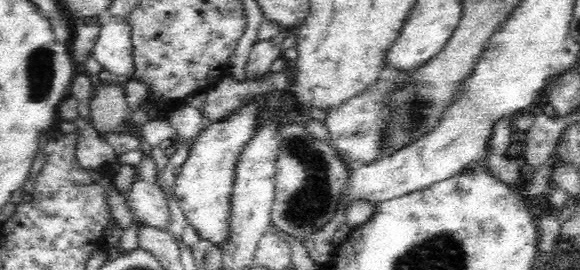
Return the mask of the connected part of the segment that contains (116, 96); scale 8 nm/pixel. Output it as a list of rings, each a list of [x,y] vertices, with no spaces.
[[[99,85],[93,88],[89,120],[102,133],[114,133],[124,126],[132,106],[127,103],[125,86]]]

